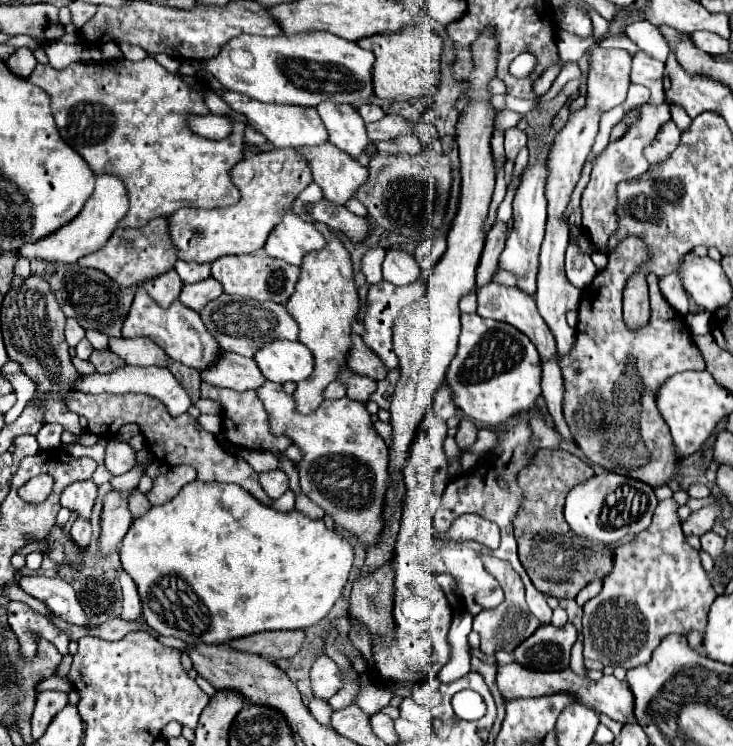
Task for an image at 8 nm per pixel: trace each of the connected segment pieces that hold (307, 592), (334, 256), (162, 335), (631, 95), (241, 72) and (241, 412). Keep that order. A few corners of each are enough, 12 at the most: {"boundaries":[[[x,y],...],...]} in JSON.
{"boundaries":[[[236,484],[182,488],[122,540],[160,636],[318,624],[354,552]],[[342,242],[306,256],[286,304],[316,360],[294,392],[302,414],[346,370],[360,310]],[[136,290],[124,338],[146,336],[198,372],[222,356],[200,314]],[[644,86],[630,88],[624,110],[646,104],[650,90]],[[326,32],[236,36],[200,64],[260,102],[358,106],[374,54]],[[202,382],[200,398],[222,404],[222,432],[248,450],[284,452],[270,436],[256,392]]]}

